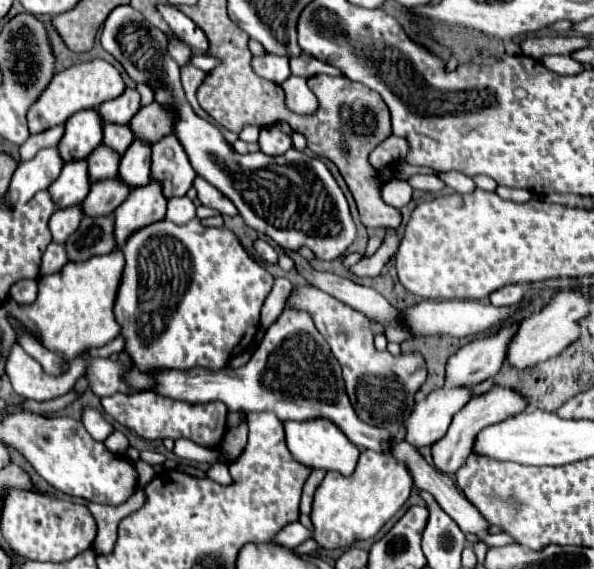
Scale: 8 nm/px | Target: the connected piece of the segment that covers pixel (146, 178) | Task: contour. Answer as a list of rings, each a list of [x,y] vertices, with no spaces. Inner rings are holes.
[[[134,140],[120,160],[118,180],[130,188],[138,188],[150,182],[150,146],[146,142]]]

